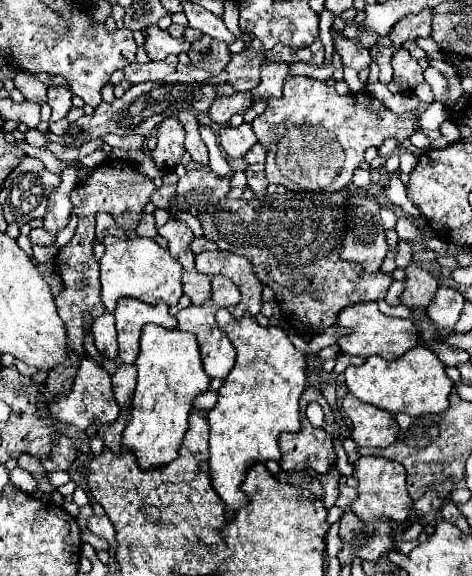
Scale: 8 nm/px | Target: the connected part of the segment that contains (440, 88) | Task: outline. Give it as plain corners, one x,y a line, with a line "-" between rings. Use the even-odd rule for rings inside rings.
428,67
424,70
423,75
426,82
431,85
435,101
445,103
445,99
447,99
447,87
449,87
447,77
441,71
437,71
435,67

